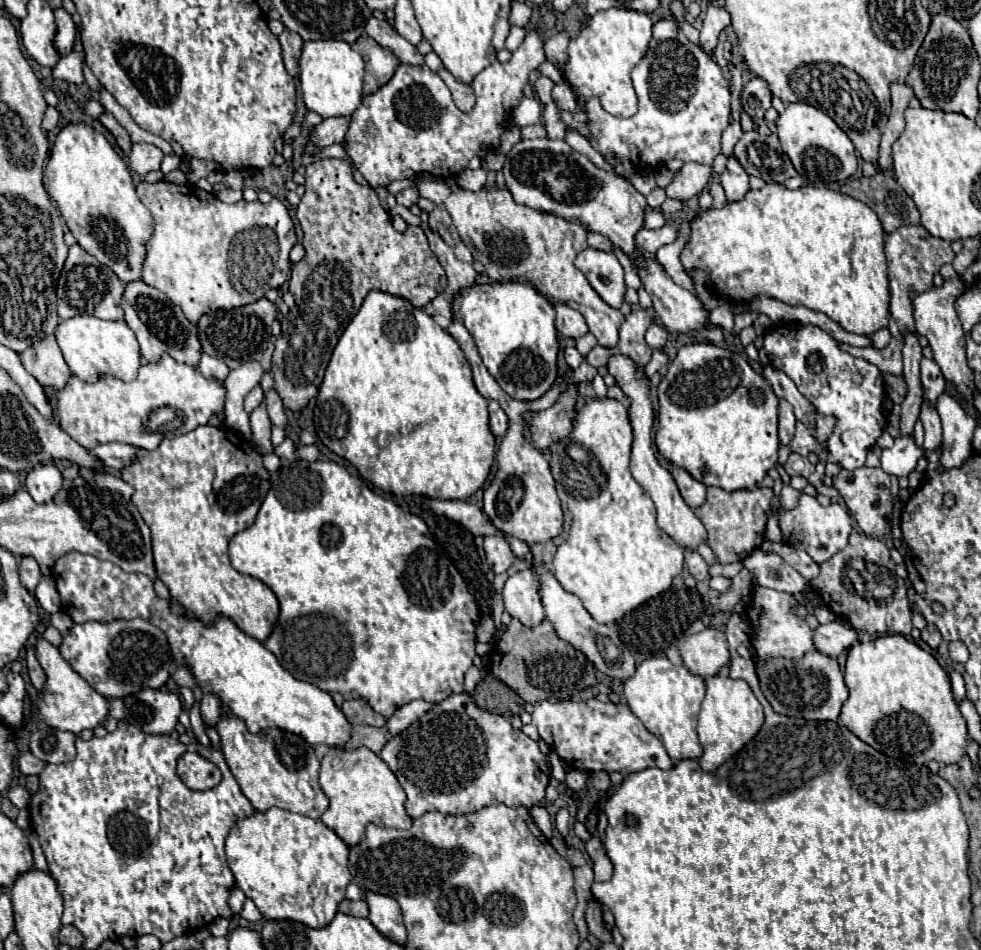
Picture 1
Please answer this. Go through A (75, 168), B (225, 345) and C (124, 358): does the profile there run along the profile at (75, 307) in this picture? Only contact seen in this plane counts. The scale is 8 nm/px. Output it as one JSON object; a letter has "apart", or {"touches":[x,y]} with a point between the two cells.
{"A":{"touches":[101,263]},"B":"apart","C":{"touches":[92,315]}}

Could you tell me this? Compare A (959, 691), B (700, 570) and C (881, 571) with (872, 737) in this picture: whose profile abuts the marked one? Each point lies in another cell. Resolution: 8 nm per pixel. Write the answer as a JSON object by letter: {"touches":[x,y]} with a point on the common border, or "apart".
{"A":{"touches":[951,689]},"B":"apart","C":{"touches":[889,633]}}

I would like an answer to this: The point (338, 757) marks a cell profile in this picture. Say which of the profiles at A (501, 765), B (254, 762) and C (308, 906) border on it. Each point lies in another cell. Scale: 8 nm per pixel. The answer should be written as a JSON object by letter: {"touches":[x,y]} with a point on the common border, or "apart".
{"A":{"touches":[398,783]},"B":{"touches":[322,789]},"C":{"touches":[335,832]}}

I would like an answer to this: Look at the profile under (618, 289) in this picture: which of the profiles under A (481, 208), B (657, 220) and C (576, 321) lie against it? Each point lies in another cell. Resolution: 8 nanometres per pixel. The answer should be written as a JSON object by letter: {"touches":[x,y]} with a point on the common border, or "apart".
{"A":{"touches":[589,283]},"B":"apart","C":"apart"}

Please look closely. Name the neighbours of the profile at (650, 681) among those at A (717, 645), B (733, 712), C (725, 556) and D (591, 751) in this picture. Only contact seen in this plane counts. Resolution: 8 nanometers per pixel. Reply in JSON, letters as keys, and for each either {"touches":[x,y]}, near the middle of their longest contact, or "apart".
{"A":{"touches":[684,663]},"B":{"touches":[697,720]},"C":"apart","D":{"touches":[649,731]}}

